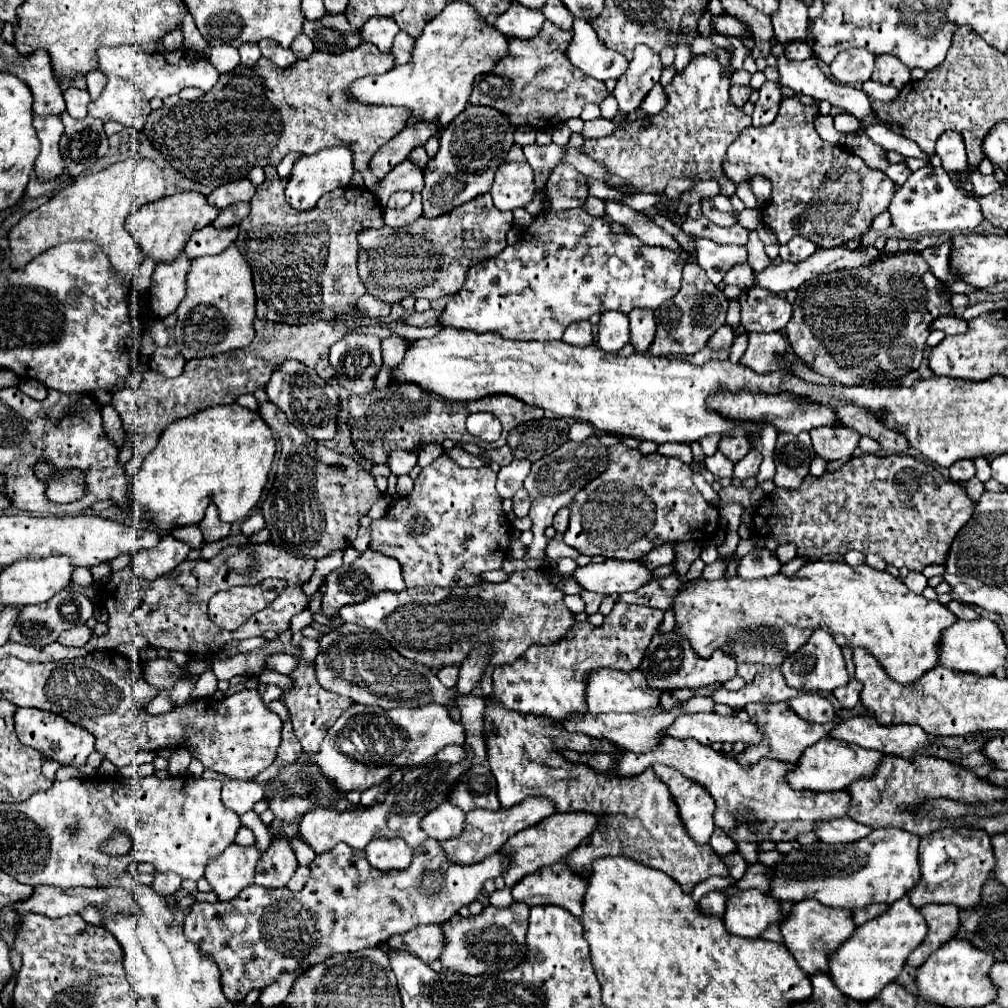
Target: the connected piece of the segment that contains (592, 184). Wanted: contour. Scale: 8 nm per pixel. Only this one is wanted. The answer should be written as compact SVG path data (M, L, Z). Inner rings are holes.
M586 177L586 185L590 187L590 195L600 197L602 201L604 201L604 197L608 197L608 195L612 195L612 199L618 199L618 197L620 197L620 193L616 193L614 189L610 189L610 187L608 187L604 181L600 181L600 179Z

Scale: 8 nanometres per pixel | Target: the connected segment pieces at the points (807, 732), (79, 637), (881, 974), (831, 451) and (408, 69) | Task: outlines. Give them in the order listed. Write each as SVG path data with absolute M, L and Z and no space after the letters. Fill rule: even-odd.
M752 703L752 705L746 705L746 713L750 715L750 721L762 731L762 741L756 743L756 745L748 745L742 753L736 755L736 761L740 761L740 765L754 765L764 757L778 759L778 761L784 761L784 763L796 763L800 753L806 747L828 737L832 723L834 723L834 721L830 721L828 725L808 723L808 721L800 719L794 713L794 709L788 707L788 703Z
M86 625L68 629L68 631L60 633L60 637L58 637L58 643L66 645L66 647L84 647L88 641L90 641L90 629Z
M908 897L892 903L886 913L856 927L852 937L846 939L840 949L828 955L828 975L834 987L840 989L840 993L844 993L848 999L856 1001L870 1001L878 997L880 991L900 975L906 957L926 937L926 929L928 927L924 925L924 917L920 917L920 911L908 901Z
M844 425L838 427L816 427L810 431L812 447L824 461L850 459L858 447L860 435Z
M452 1L452 5L446 5L446 9L424 27L406 65L392 67L384 75L362 77L354 81L346 93L364 105L396 105L408 109L408 125L422 121L448 125L466 109L474 79L492 71L492 65L496 65L504 53L508 53L508 37L480 21L472 5Z

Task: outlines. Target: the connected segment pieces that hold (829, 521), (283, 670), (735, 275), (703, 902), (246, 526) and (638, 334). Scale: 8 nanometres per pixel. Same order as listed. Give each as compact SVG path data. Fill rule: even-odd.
M862 455L844 463L836 473L824 473L822 477L808 475L798 489L774 489L758 509L758 515L768 521L770 535L778 543L796 543L798 555L806 555L812 561L828 553L844 555L852 549L860 553L872 551L888 565L920 573L926 565L944 563L952 537L956 537L972 515L972 505L974 501L968 499L964 489L944 479L934 465L908 455Z
M278 653L265 659L266 668L281 674L291 674L299 665L299 659L288 654Z
M736 265L736 269L730 269L724 277L726 285L736 285L740 289L748 289L754 285L754 271L750 265Z
M712 891L712 893L708 893L708 895L704 895L700 899L698 909L704 915L718 915L718 917L722 917L724 915L724 901L726 901L726 895L724 893Z
M254 513L254 515L250 515L250 517L242 523L242 533L244 533L246 537L252 537L252 535L258 533L260 529L264 529L264 517L262 517L262 513Z
M634 309L628 315L628 319L630 319L630 343L634 345L636 353L646 353L656 333L654 311L652 309Z

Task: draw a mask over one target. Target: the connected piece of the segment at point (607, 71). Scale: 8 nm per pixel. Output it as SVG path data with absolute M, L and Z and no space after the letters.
M574 19L572 29L574 35L566 47L566 57L574 67L598 81L618 79L626 71L626 57L620 57L620 53L616 55L612 49L606 49L606 45L600 45L596 31L586 21Z

